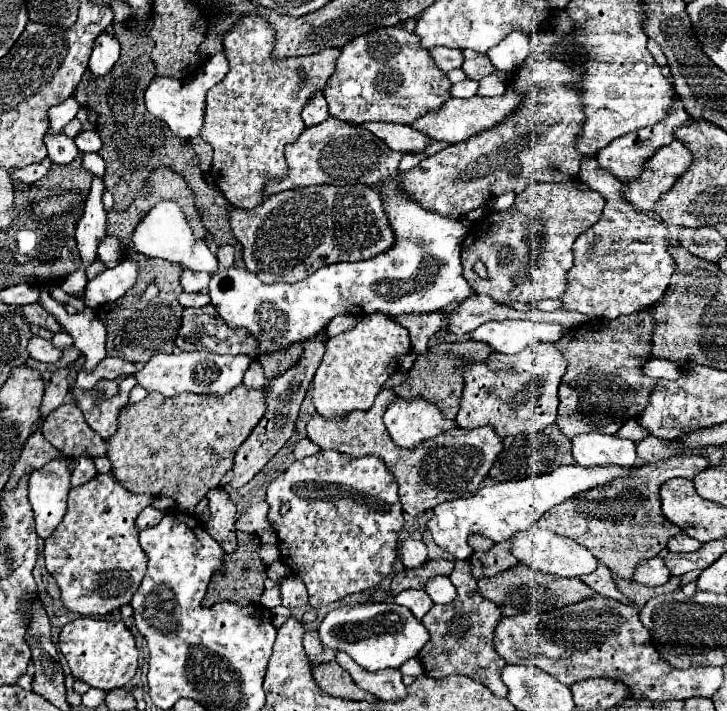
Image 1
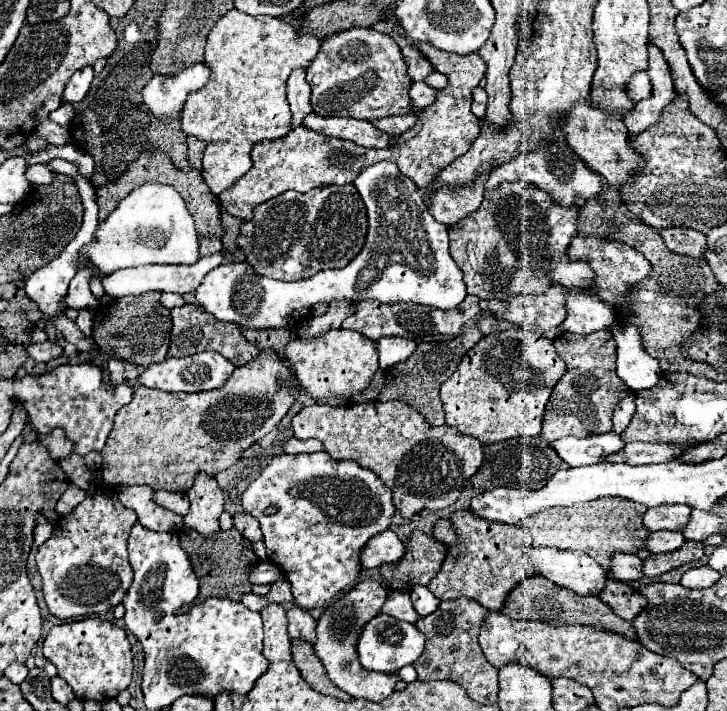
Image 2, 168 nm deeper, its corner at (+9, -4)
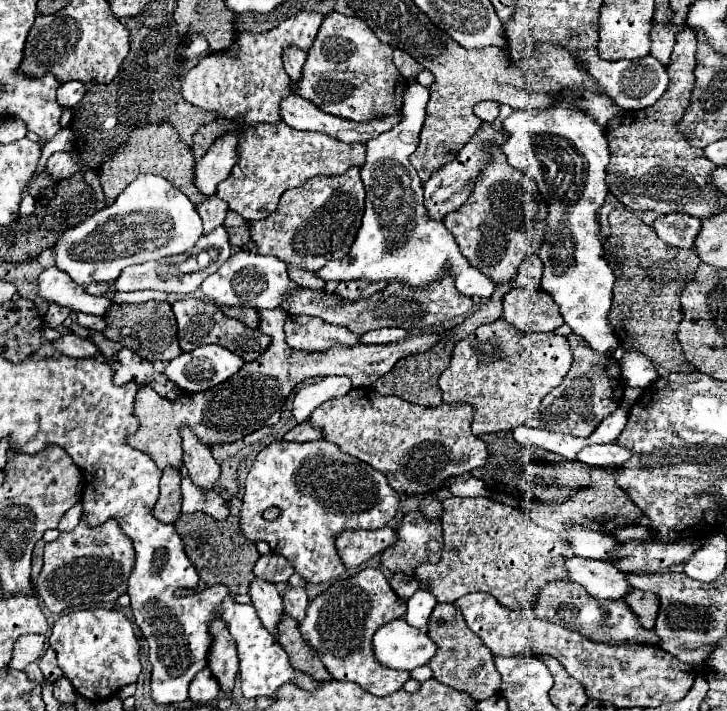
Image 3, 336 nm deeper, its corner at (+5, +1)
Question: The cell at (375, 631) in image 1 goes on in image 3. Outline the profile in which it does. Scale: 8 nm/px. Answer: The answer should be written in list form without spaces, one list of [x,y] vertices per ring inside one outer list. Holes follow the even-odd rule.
[[[393,619],[373,635],[373,655],[389,669],[411,671],[429,663],[437,647],[423,629],[411,627],[405,619]]]

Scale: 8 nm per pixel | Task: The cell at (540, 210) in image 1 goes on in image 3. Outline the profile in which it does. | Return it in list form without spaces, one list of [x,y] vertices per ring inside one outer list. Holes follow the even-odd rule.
[[[493,147],[493,161],[483,169],[481,177],[477,177],[475,193],[471,193],[469,201],[449,213],[443,223],[455,235],[455,241],[467,261],[481,269],[493,283],[509,283],[517,277],[519,265],[531,255],[539,253],[545,243],[547,229],[547,203],[543,201],[535,181],[531,181],[525,173],[513,169],[501,149]]]

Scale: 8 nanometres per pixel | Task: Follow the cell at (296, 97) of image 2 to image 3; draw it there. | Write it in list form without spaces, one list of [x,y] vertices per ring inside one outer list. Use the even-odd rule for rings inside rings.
[[[287,49],[285,51],[285,69],[295,85],[301,81],[305,59],[307,59],[307,53],[301,49]]]

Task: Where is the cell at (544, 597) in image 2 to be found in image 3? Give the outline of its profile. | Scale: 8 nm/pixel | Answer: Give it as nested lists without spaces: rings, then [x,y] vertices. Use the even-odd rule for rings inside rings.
[[[551,581],[545,587],[541,587],[535,607],[535,615],[543,621],[553,621],[557,625],[563,625],[567,629],[583,633],[587,639],[597,641],[597,643],[651,643],[657,645],[659,637],[643,629],[643,625],[637,621],[633,611],[625,605],[623,599],[611,599],[611,601],[601,601],[595,597],[589,597],[589,593],[571,581]]]

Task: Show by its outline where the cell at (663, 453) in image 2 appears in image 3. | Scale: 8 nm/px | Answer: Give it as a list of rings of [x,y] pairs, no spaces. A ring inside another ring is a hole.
[[[611,443],[611,445],[591,445],[589,449],[581,449],[577,461],[585,465],[621,465],[631,457],[633,457],[631,449],[623,449],[621,445]]]

